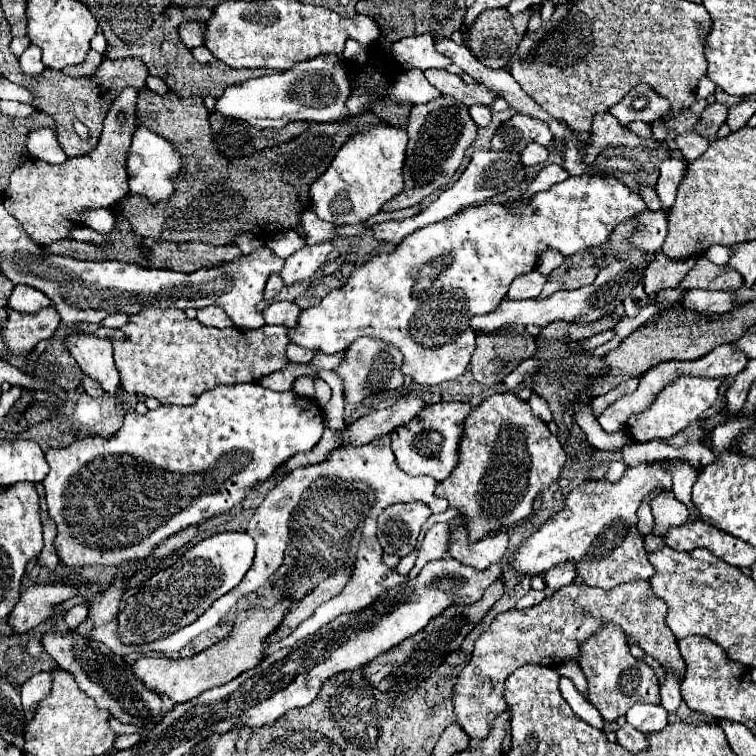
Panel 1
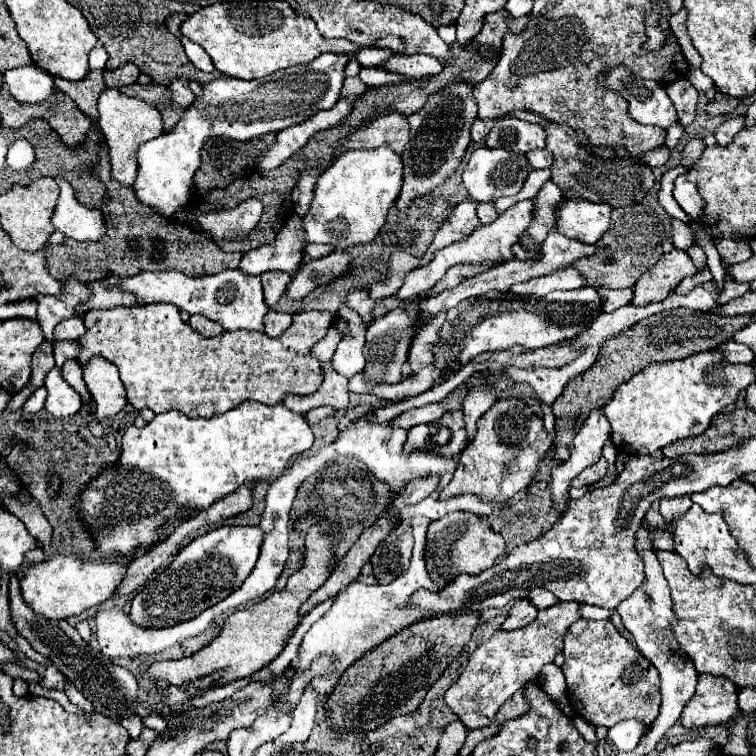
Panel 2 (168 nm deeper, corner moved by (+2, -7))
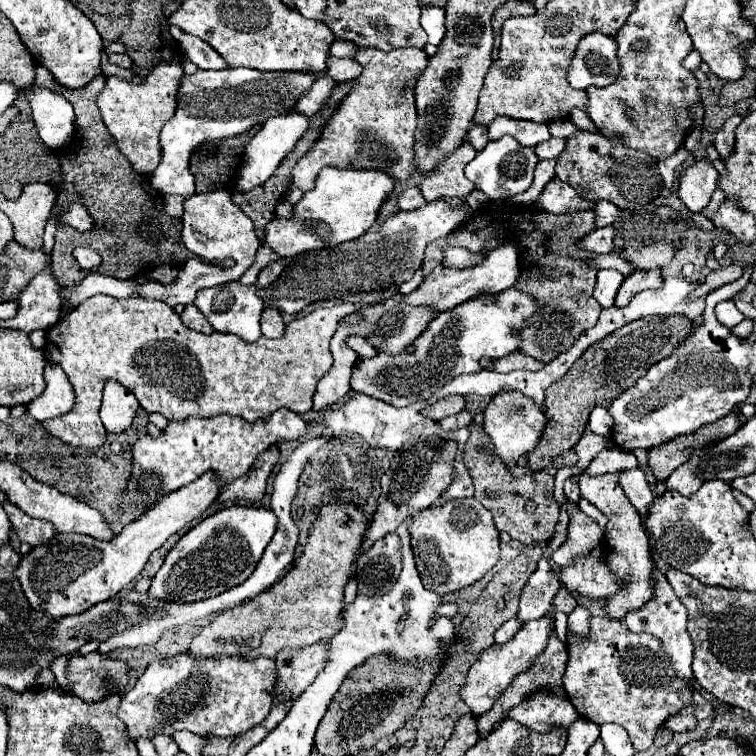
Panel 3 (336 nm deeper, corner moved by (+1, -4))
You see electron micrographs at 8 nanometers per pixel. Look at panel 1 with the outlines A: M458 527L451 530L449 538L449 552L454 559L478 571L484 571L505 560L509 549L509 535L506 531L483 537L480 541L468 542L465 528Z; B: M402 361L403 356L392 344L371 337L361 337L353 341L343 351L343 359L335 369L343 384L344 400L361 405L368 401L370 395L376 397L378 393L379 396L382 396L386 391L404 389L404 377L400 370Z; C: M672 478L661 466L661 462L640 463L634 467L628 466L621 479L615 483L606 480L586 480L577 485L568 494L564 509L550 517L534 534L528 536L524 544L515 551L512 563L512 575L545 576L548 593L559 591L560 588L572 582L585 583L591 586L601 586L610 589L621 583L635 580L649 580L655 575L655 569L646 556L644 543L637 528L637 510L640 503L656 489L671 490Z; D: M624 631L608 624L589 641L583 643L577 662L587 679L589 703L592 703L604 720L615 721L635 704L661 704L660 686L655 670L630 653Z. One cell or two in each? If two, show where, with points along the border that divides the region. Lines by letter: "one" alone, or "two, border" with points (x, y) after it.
A: one
B: one
C: two, border (544, 575), (551, 566), (571, 558), (575, 565), (575, 581)
D: one

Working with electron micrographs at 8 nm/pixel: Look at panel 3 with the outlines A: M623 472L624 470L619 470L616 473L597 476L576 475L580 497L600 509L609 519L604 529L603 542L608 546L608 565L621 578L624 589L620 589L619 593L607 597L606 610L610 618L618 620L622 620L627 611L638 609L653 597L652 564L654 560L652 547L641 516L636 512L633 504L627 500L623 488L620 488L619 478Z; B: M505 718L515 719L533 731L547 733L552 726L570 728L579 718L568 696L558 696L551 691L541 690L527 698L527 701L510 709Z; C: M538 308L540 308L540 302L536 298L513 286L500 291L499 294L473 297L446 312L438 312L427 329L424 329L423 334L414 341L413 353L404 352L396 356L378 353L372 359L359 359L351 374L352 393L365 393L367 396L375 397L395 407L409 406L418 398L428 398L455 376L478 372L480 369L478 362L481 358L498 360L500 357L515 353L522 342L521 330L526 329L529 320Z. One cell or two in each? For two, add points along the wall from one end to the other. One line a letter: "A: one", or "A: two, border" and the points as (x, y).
A: one
B: one
C: one

